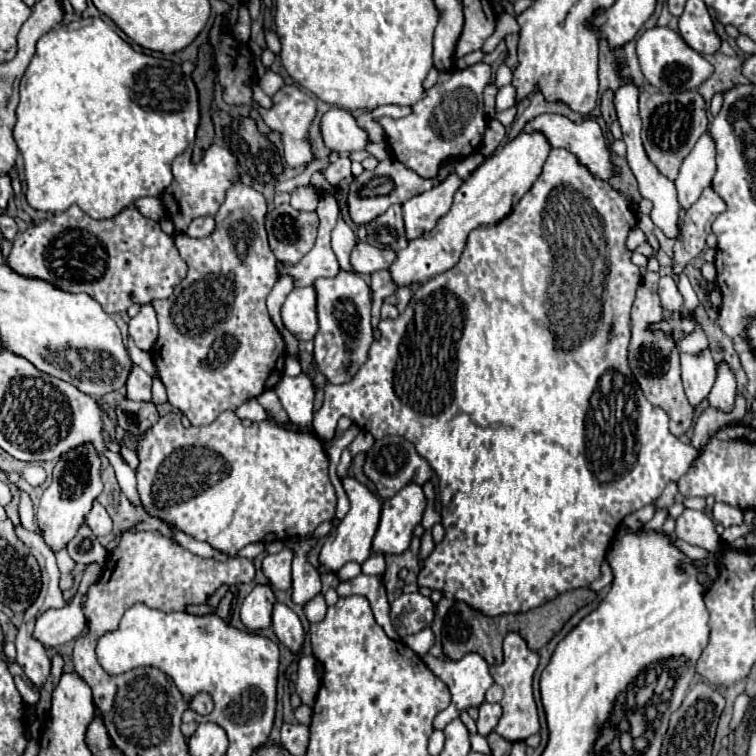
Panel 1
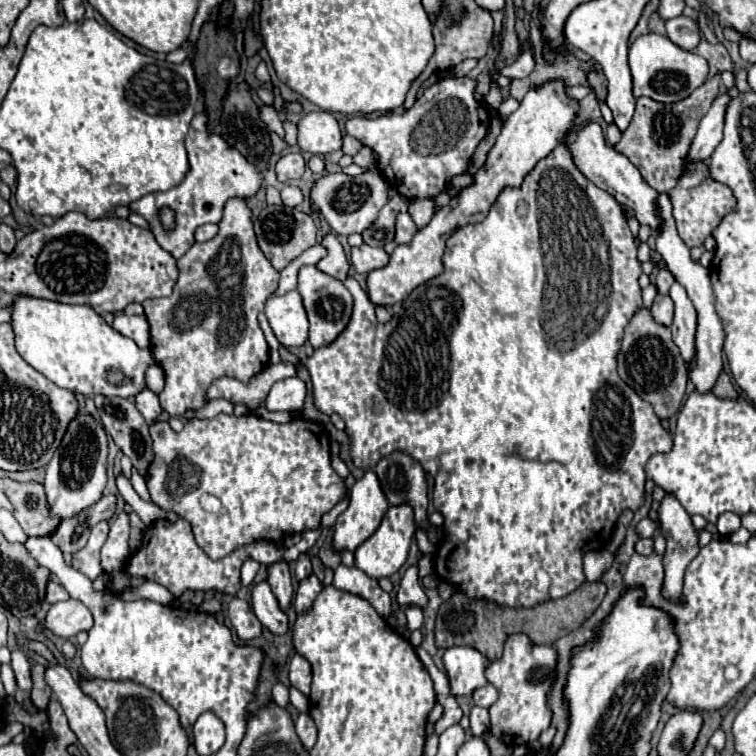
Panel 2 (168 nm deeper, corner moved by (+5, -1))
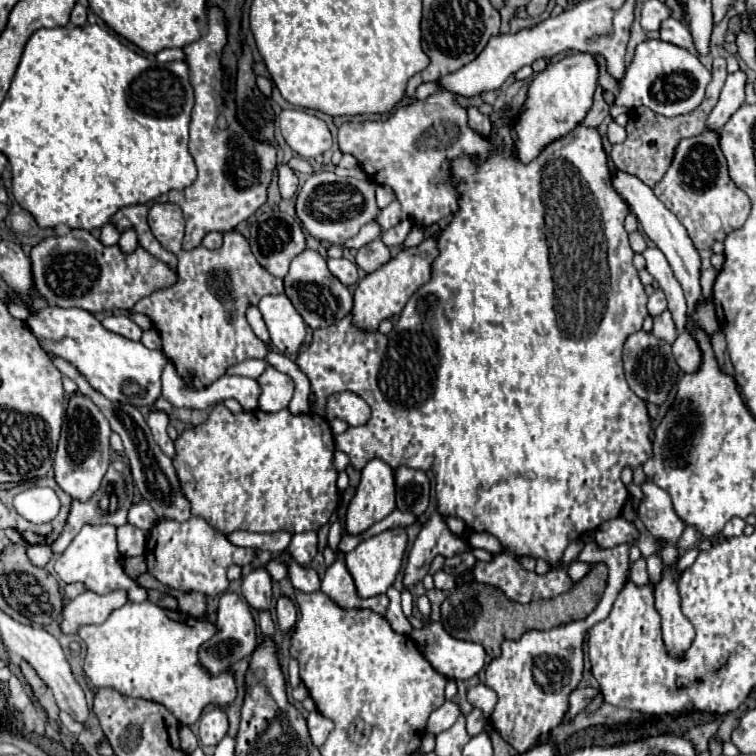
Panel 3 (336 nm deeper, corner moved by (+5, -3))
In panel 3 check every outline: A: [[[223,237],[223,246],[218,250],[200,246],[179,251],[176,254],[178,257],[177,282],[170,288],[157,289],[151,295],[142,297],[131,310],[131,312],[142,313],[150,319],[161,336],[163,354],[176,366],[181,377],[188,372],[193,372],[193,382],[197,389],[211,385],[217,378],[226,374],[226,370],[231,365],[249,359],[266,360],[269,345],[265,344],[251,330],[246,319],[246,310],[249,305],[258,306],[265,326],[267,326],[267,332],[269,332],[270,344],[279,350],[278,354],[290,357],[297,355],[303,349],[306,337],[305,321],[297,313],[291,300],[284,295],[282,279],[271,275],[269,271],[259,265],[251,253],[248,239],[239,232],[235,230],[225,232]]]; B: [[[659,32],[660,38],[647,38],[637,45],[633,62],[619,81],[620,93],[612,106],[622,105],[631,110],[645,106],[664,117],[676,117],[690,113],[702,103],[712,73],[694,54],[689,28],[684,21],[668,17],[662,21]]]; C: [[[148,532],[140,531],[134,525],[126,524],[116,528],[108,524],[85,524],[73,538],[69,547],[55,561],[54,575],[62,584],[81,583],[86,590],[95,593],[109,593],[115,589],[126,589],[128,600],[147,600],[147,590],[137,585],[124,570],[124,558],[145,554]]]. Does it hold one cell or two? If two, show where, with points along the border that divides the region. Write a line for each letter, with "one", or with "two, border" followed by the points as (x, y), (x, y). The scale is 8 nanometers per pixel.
A: two, border (283, 294), (265, 295), (257, 303), (258, 305)
B: two, border (660, 38), (677, 45), (693, 52)
C: two, border (117, 528), (115, 532), (117, 547), (124, 557)

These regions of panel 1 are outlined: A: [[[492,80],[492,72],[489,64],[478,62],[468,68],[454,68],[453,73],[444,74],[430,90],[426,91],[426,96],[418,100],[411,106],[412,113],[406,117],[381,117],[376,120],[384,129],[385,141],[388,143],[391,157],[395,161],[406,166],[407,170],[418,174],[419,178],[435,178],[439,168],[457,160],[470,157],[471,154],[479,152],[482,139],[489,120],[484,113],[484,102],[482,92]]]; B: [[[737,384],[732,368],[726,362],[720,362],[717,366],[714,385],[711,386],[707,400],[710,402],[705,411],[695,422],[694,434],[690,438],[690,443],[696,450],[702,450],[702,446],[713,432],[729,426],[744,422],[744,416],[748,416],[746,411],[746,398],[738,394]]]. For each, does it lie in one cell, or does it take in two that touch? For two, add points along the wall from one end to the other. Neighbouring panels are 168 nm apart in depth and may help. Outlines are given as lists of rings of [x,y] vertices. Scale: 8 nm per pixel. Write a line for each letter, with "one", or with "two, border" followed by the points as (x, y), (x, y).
A: one
B: two, border (736, 392), (730, 409), (722, 410), (710, 406)

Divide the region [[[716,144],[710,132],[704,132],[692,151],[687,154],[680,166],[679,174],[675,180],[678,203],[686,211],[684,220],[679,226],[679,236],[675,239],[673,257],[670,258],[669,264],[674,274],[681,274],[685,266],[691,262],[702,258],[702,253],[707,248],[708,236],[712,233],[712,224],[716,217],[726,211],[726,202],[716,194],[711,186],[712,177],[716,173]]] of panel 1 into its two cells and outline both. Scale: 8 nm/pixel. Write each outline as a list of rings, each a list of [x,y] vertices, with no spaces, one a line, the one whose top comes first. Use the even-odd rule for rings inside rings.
[[[704,132],[687,154],[675,180],[678,203],[686,210],[700,198],[704,188],[711,186],[716,173],[716,144],[710,132]]]
[[[708,186],[700,198],[685,210],[678,239],[675,239],[674,255],[669,260],[674,274],[681,274],[687,264],[696,261],[692,258],[702,258],[708,236],[712,233],[712,224],[726,211],[726,207],[725,200],[716,194],[712,186]]]

